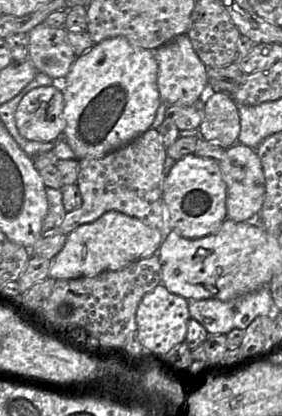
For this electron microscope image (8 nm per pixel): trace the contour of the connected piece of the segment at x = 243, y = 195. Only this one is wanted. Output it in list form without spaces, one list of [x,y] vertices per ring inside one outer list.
[[[236,143],[226,149],[222,159],[218,163],[226,184],[227,219],[236,222],[251,219],[262,208],[265,197],[264,173],[255,150]]]

